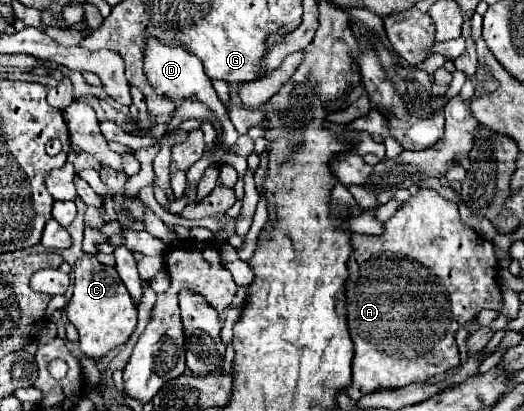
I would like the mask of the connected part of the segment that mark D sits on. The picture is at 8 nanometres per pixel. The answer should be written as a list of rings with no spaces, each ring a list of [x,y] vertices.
[[[147,38],[147,50],[145,50],[145,76],[149,80],[149,84],[153,86],[155,94],[159,96],[165,96],[169,100],[175,102],[175,106],[179,106],[179,100],[185,100],[185,98],[191,98],[191,100],[199,100],[203,104],[207,104],[207,108],[211,108],[211,112],[215,112],[215,118],[221,122],[221,128],[223,128],[223,136],[221,136],[221,142],[223,142],[223,152],[221,154],[215,154],[215,156],[203,155],[200,160],[193,164],[186,172],[187,185],[182,198],[178,201],[169,203],[169,211],[172,214],[180,214],[187,205],[186,192],[192,185],[198,186],[206,168],[208,168],[213,160],[225,164],[231,165],[238,173],[238,181],[234,185],[234,191],[236,198],[240,199],[244,196],[244,175],[247,169],[247,159],[241,156],[233,156],[233,152],[229,150],[235,140],[239,138],[237,130],[233,128],[231,120],[227,120],[227,110],[223,108],[221,100],[217,98],[215,94],[215,88],[211,84],[211,78],[205,74],[203,70],[203,64],[191,56],[189,52],[183,52],[181,46],[165,46],[163,42],[159,42],[157,38]]]

